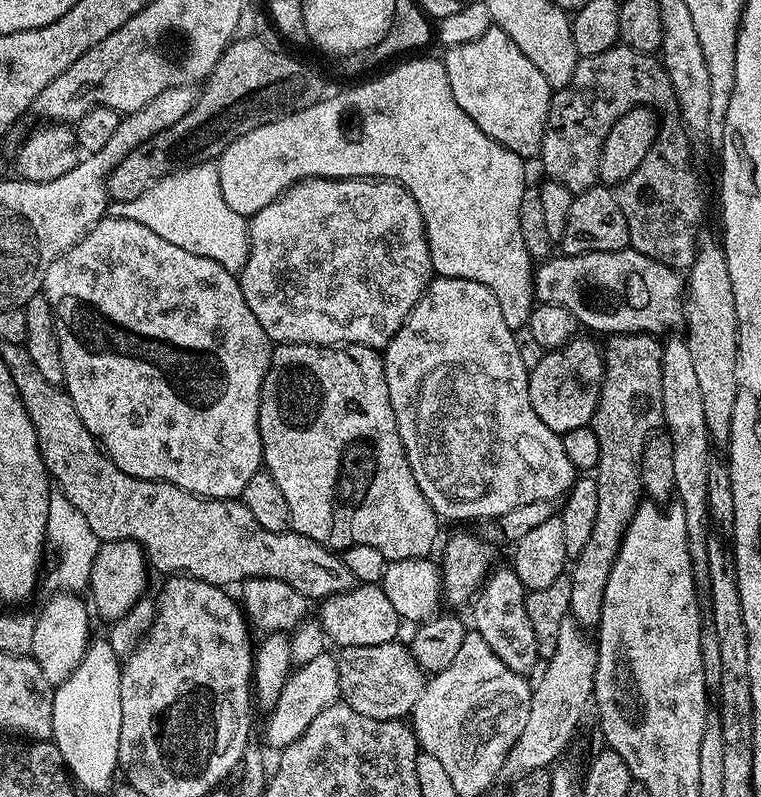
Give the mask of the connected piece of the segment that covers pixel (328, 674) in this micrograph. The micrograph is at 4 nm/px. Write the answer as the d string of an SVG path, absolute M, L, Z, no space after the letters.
M325 650L322 654L318 654L318 658L310 658L310 662L299 665L285 682L283 692L275 697L276 705L273 706L272 713L264 724L263 743L268 748L270 746L276 748L275 750L283 750L304 733L306 726L310 726L310 722L314 722L314 718L318 718L318 714L322 714L326 706L335 704L340 699L336 656L331 651Z

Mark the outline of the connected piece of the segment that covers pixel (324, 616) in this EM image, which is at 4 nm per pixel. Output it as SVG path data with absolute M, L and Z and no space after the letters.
M360 584L342 594L334 594L319 601L318 619L324 628L324 635L336 643L337 649L350 646L382 646L393 643L402 627L398 610L386 598L384 589L379 584Z

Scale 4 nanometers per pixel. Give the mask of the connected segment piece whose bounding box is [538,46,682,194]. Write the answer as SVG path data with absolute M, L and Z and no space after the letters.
M617 46L610 50L602 50L602 54L583 57L576 64L572 81L565 88L557 88L552 93L542 146L538 153L538 160L544 163L543 175L549 180L562 182L562 186L566 186L566 190L570 190L573 194L597 187L600 179L598 162L602 158L602 142L606 142L606 134L610 134L614 122L618 122L618 118L626 114L626 110L645 106L662 114L662 123L666 126L674 130L681 127L680 107L672 83L663 63L655 55Z

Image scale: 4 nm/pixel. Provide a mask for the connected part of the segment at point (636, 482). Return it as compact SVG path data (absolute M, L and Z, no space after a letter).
M647 332L612 334L607 340L608 344L603 345L604 381L590 425L594 434L598 434L598 466L594 473L598 482L598 514L590 539L586 546L582 546L582 554L574 557L570 564L572 581L568 611L571 619L585 630L595 629L599 625L606 578L610 578L622 538L637 506L642 503L642 450L664 423L661 341Z

